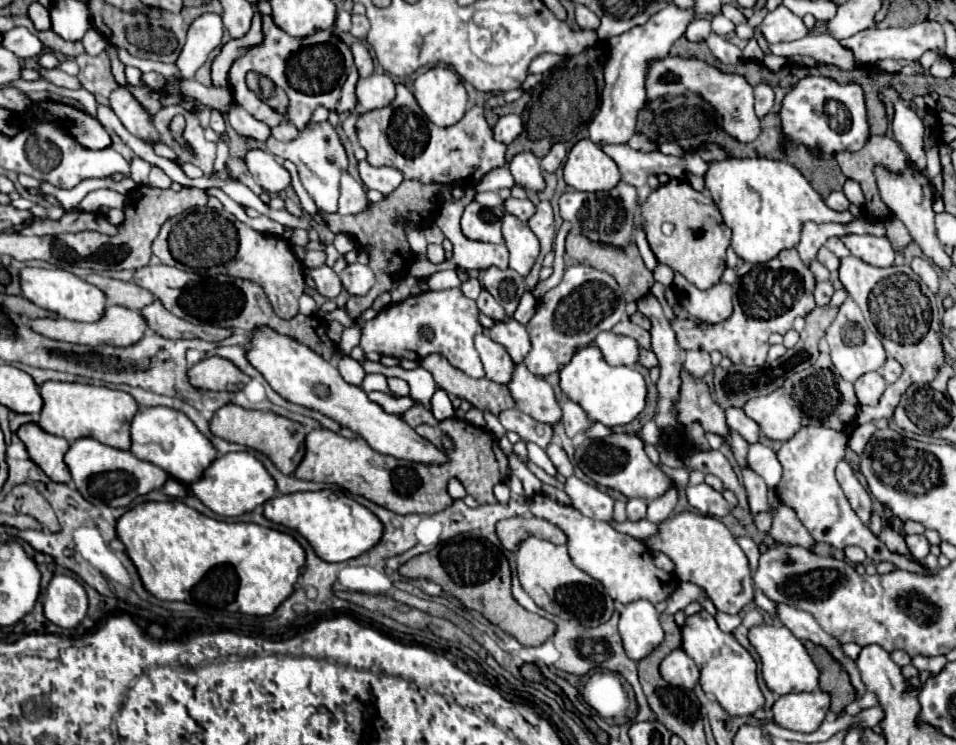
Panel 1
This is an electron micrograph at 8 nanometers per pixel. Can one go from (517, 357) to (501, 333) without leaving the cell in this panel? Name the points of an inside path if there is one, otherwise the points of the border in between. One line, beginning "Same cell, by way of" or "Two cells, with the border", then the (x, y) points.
Same cell, by way of (515, 342)

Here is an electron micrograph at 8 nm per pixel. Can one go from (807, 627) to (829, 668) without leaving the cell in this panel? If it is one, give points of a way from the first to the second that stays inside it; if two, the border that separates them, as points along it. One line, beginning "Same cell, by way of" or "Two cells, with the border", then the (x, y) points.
Two cells, with the border (803, 641), (813, 642), (816, 646), (821, 646), (824, 650), (827, 650), (828, 654), (834, 660), (837, 660), (848, 673), (852, 685)

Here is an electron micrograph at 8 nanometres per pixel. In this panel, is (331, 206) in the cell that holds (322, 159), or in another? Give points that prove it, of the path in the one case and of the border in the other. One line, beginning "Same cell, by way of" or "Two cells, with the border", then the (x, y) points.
Same cell, by way of (331, 183)

